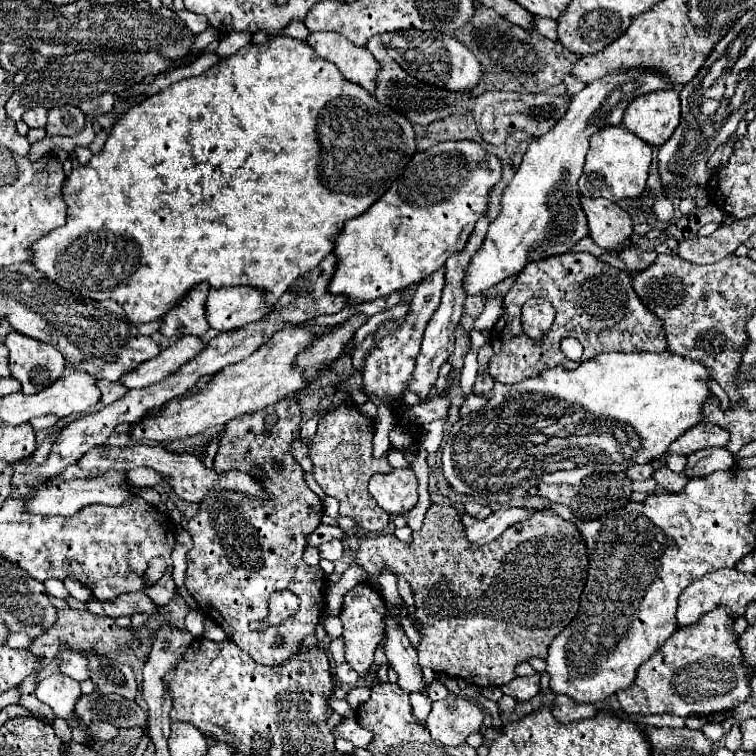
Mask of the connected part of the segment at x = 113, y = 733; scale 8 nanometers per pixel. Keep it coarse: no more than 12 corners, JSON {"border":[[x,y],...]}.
{"border":[[107,721],[91,723],[89,735],[99,741],[117,737],[117,727]]}

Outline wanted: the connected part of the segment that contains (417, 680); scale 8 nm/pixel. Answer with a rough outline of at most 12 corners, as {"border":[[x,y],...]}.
{"border":[[391,613],[383,653],[399,673],[399,687],[421,691],[417,651]]}

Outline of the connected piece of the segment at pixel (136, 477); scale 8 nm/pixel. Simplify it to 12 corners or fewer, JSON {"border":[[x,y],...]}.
{"border":[[147,467],[127,471],[139,487],[167,483],[161,473]]}

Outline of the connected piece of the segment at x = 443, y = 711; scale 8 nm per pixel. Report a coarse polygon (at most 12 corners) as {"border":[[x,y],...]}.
{"border":[[467,699],[431,705],[427,729],[437,743],[457,747],[483,725]]}

